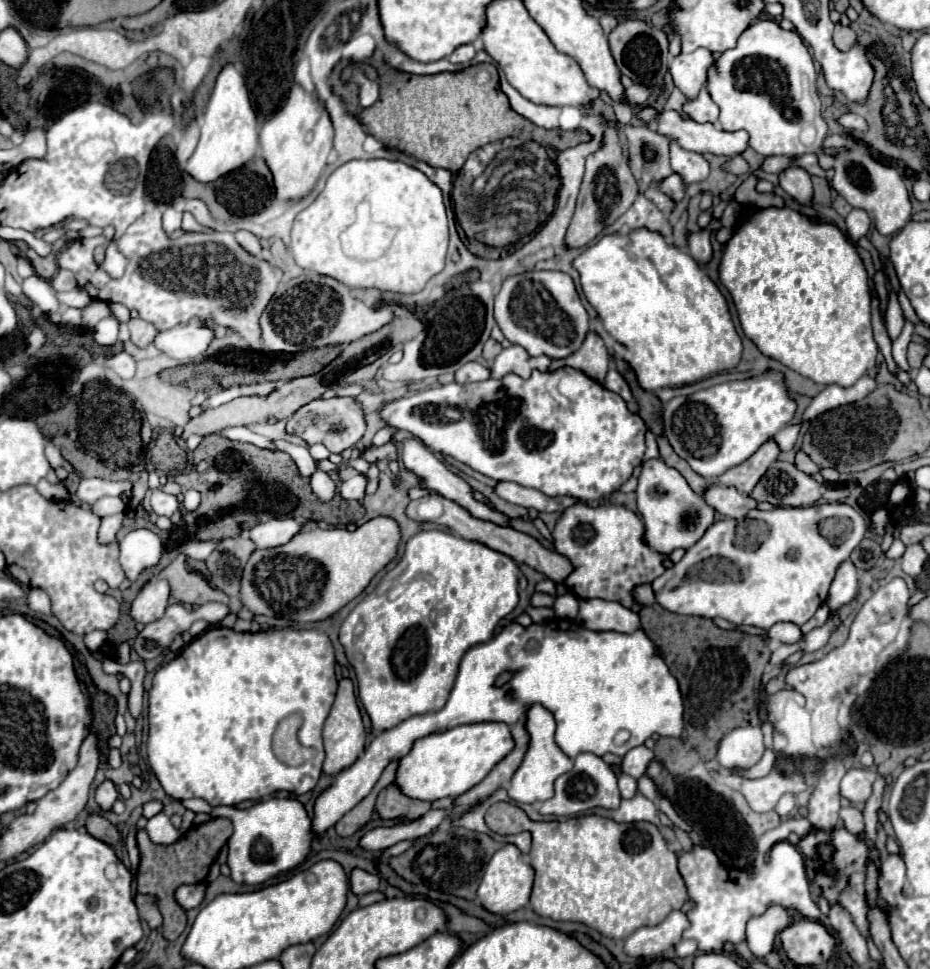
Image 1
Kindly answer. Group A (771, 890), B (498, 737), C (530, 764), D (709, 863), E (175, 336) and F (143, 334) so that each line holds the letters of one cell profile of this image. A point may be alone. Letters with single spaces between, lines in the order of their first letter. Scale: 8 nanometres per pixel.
A D
B
C
E
F

